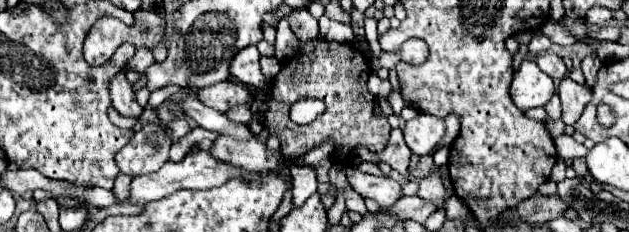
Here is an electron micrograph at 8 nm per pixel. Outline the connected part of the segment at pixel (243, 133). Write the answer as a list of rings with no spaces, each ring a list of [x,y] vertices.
[[[188,95],[184,101],[182,101],[182,109],[188,117],[192,117],[200,127],[208,129],[208,131],[214,131],[218,133],[220,137],[232,137],[236,141],[248,141],[252,139],[252,131],[242,125],[242,123],[234,123],[230,121],[224,113],[216,111],[216,109],[210,109],[206,107],[204,103],[198,101],[196,95]]]

